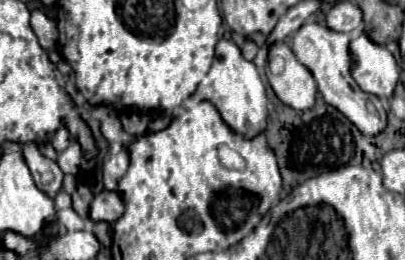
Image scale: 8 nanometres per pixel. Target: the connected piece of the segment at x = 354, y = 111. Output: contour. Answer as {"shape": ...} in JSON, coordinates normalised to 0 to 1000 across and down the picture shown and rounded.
{"shape":[[[763,85],[733,115],[719,192],[733,215],[733,231],[748,254],[758,254],[763,277],[773,285],[783,346],[798,369],[798,385],[832,415],[852,454],[862,454],[867,477],[877,477],[896,523],[931,523],[956,492],[956,431],[931,369],[896,354],[872,308],[867,292],[872,208],[862,208],[862,154],[867,146],[847,123],[822,123],[798,92]]]}

